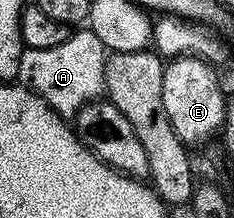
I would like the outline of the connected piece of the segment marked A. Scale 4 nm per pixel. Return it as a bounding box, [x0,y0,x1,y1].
[18,29,108,117]

